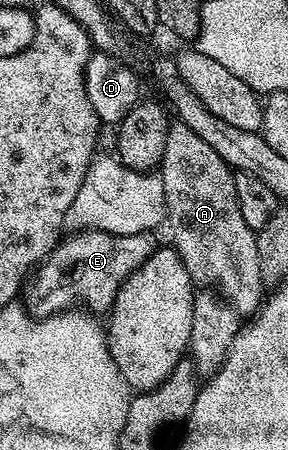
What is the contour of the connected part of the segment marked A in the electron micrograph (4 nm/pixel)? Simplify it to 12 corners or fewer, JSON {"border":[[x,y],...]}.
{"border":[[170,123],[159,175],[171,246],[238,314],[263,303],[235,173]]}

